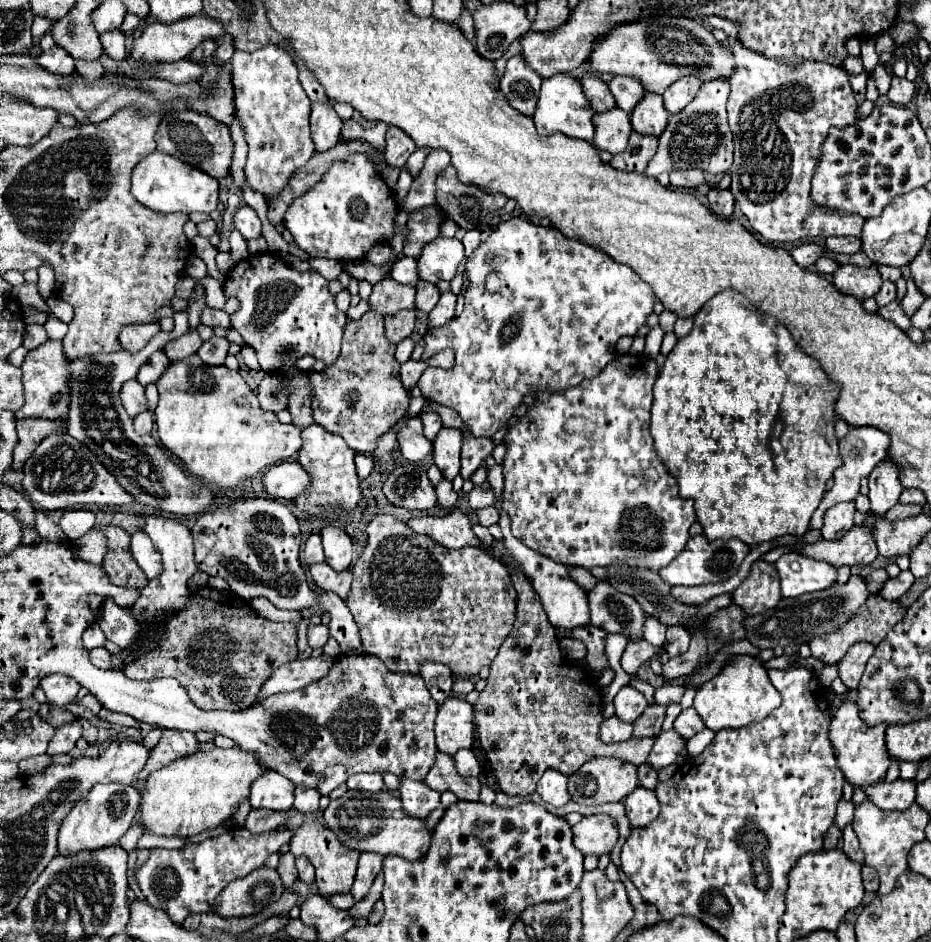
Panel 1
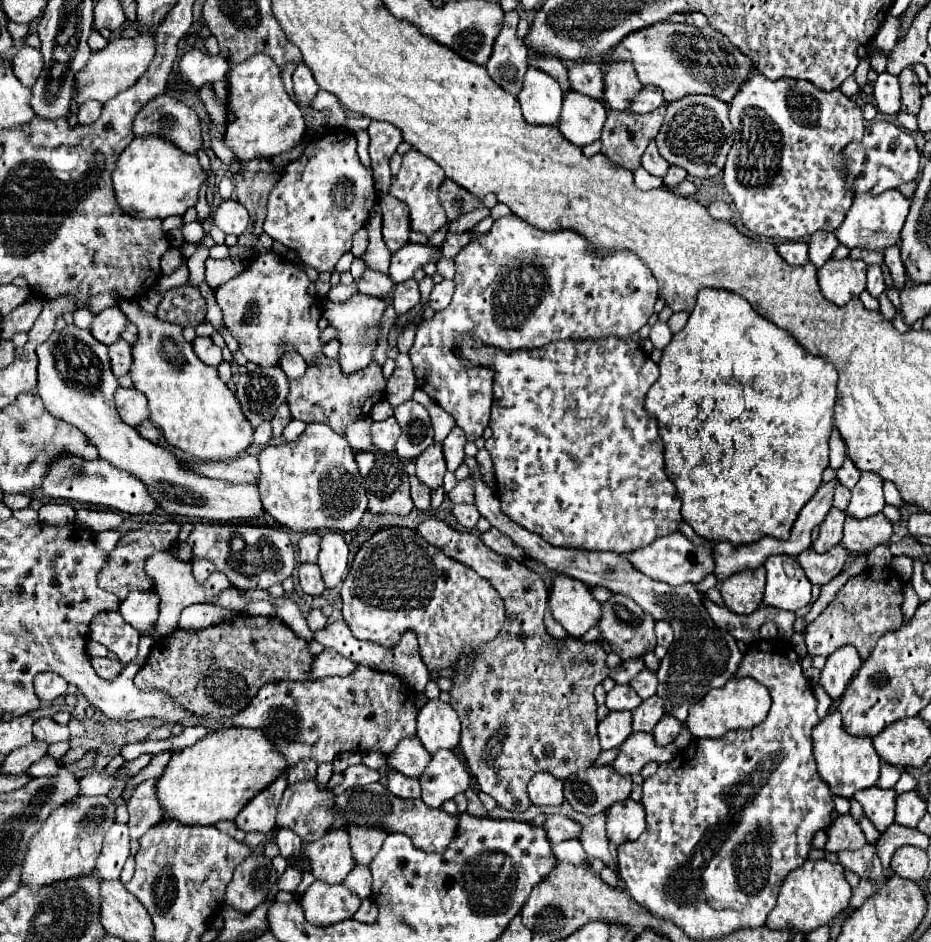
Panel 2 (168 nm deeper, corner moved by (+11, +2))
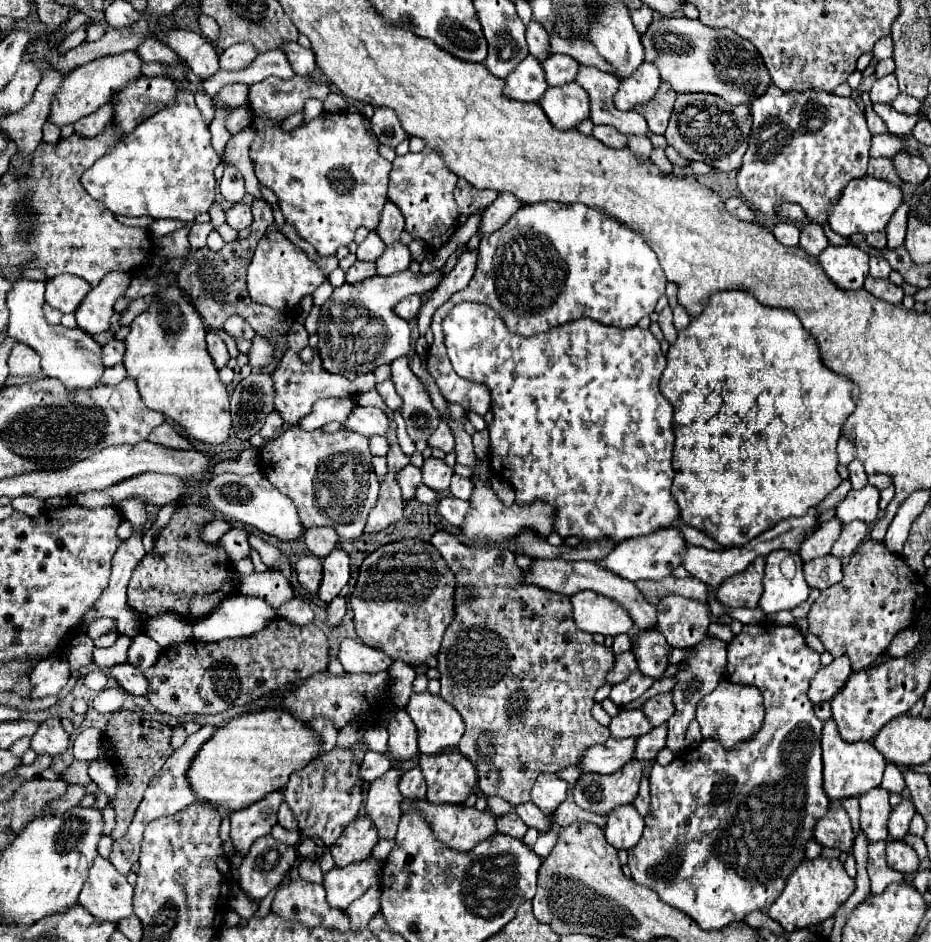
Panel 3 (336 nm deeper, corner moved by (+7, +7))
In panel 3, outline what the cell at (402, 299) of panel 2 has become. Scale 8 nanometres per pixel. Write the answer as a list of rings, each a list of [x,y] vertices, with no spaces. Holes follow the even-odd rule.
[[[410,295],[410,297],[402,299],[402,301],[396,305],[396,315],[402,317],[404,321],[412,321],[412,319],[418,315],[420,305],[422,305],[420,295]]]

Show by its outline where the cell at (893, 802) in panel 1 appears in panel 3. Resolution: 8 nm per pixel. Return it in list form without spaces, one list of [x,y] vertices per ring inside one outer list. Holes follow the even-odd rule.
[[[876,787],[864,795],[858,797],[860,803],[860,829],[866,835],[866,839],[872,841],[886,841],[888,839],[888,815],[890,815],[890,803],[888,803],[888,791],[882,787]]]

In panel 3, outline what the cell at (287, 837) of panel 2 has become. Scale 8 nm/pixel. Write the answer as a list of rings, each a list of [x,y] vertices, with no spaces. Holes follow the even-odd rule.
[[[280,803],[280,809],[278,809],[278,823],[284,825],[284,829],[288,829],[288,831],[298,831],[298,821],[296,821],[294,813],[288,809],[286,803]]]

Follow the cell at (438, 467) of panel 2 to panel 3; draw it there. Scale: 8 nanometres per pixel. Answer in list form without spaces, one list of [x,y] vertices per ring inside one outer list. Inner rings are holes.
[[[426,459],[424,467],[422,467],[422,483],[428,485],[430,489],[434,489],[436,493],[442,493],[450,487],[450,477],[454,475],[454,469],[448,467],[444,461],[440,459]]]

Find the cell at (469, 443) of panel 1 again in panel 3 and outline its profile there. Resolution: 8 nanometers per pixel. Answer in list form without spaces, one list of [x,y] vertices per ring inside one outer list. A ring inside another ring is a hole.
[[[440,421],[436,431],[432,433],[432,437],[428,437],[428,445],[432,449],[442,449],[444,453],[450,453],[454,449],[454,435],[452,435],[450,427],[444,425],[444,421]]]

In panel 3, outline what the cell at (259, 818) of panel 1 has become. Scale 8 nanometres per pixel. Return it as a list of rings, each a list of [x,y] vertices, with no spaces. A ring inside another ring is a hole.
[[[334,747],[328,753],[322,753],[314,761],[308,763],[302,771],[296,771],[286,789],[284,801],[290,805],[292,813],[298,819],[300,833],[308,839],[314,839],[318,845],[330,847],[336,837],[344,831],[344,827],[356,819],[362,807],[362,779],[360,779],[360,763],[354,757],[352,749]]]

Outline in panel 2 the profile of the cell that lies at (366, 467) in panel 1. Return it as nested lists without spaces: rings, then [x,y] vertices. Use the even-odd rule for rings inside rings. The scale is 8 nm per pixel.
[[[356,452],[354,458],[356,458],[356,464],[358,464],[362,478],[366,478],[368,472],[372,470],[372,466],[374,466],[374,452]]]

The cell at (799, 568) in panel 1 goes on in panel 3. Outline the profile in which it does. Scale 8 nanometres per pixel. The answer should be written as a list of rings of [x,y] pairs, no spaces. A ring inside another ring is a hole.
[[[780,549],[766,557],[764,593],[760,607],[764,613],[776,613],[782,609],[794,609],[808,599],[810,587],[802,573],[802,559],[798,553]]]

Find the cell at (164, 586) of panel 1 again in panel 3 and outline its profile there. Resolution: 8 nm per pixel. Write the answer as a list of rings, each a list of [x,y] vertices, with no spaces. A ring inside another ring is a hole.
[[[164,613],[164,615],[158,615],[158,617],[150,619],[144,625],[144,631],[162,649],[168,649],[172,645],[180,645],[180,643],[194,641],[192,627],[186,621],[180,621],[180,617],[174,617],[172,613]]]

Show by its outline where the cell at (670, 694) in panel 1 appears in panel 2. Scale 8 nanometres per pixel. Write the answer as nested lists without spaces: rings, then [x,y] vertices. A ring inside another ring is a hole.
[[[642,670],[642,674],[638,674],[638,676],[630,682],[630,686],[638,692],[638,696],[640,696],[642,700],[654,696],[654,694],[656,694],[656,686],[658,686],[656,672],[652,672],[652,670]]]

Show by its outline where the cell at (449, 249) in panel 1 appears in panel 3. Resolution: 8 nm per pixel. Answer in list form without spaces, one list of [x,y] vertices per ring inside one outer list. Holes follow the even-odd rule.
[[[398,241],[396,245],[388,245],[388,247],[384,249],[384,253],[376,259],[376,271],[378,271],[378,275],[388,277],[388,275],[392,275],[392,273],[398,273],[398,271],[408,269],[410,261],[412,261],[412,259],[410,259],[408,247]]]

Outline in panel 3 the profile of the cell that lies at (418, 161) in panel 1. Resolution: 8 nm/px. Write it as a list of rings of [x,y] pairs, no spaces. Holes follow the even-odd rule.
[[[424,149],[420,153],[406,153],[394,159],[394,169],[390,173],[390,189],[388,199],[396,203],[406,219],[404,231],[412,235],[412,239],[420,239],[426,243],[428,251],[438,251],[448,243],[450,235],[458,225],[458,205],[454,201],[454,187],[458,177],[444,165],[444,159],[434,149]]]

